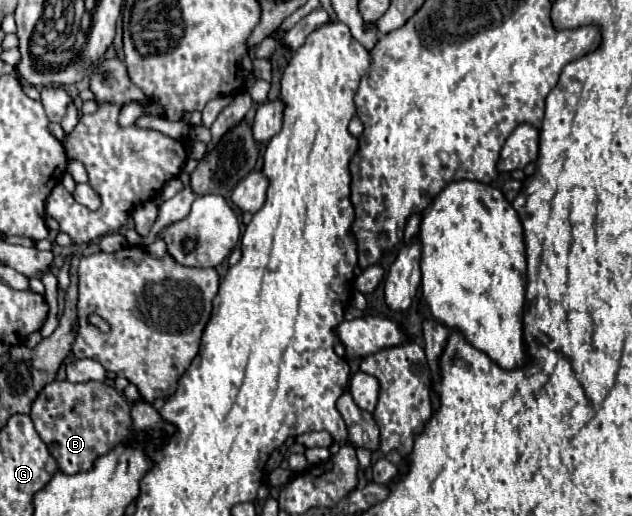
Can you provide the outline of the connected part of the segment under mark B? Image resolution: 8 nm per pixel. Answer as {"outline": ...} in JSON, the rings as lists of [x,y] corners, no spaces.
{"outline":[[[50,382],[32,404],[30,418],[38,436],[56,458],[58,470],[64,474],[92,470],[100,454],[108,454],[108,450],[114,450],[120,442],[128,442],[132,426],[130,404],[106,382]]]}

